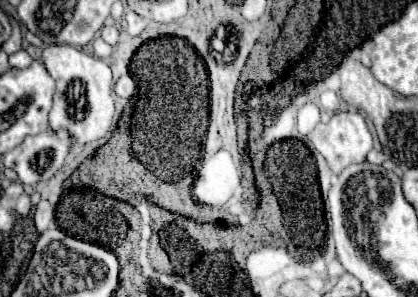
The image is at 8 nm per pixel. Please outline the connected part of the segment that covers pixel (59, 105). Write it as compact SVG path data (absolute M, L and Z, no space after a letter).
M54 44L44 48L42 62L50 76L56 80L56 96L54 106L50 110L50 128L68 130L78 144L90 144L94 140L104 138L110 132L114 118L110 66L66 44Z

